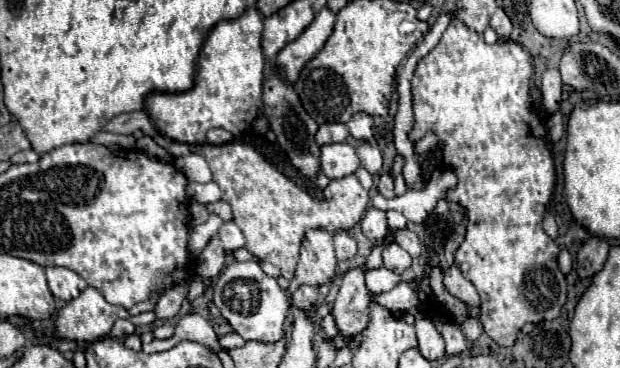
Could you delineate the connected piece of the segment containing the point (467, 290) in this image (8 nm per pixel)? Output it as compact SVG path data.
M450 267L444 271L444 287L448 293L452 293L454 297L458 297L460 301L464 301L468 307L478 307L480 305L480 297L474 289L474 285L462 277L458 267Z

